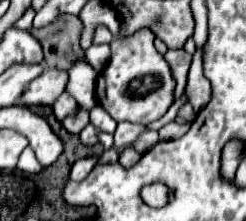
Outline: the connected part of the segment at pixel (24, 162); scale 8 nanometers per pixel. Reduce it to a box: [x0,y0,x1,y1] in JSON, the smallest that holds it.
[19,148,43,174]

